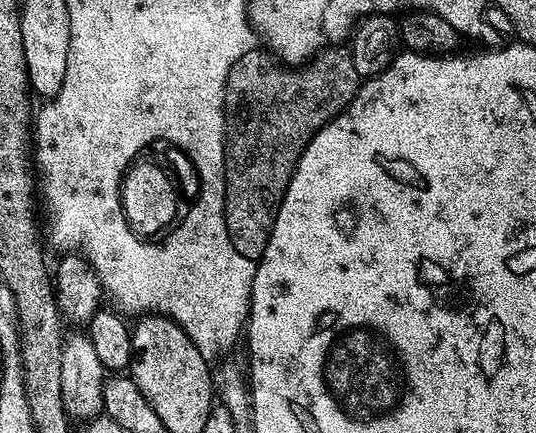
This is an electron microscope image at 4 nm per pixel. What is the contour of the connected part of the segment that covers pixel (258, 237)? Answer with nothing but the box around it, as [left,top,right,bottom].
[223,45,361,261]

